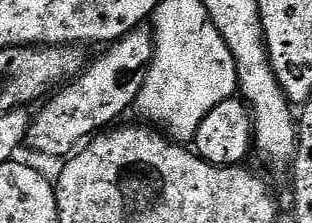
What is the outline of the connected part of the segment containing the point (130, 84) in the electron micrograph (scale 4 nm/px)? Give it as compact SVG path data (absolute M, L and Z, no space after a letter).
M152 27L132 28L105 52L74 84L69 84L49 106L32 121L28 147L45 156L68 157L78 151L98 130L110 127L128 108L137 103L137 95L153 65L155 32Z

